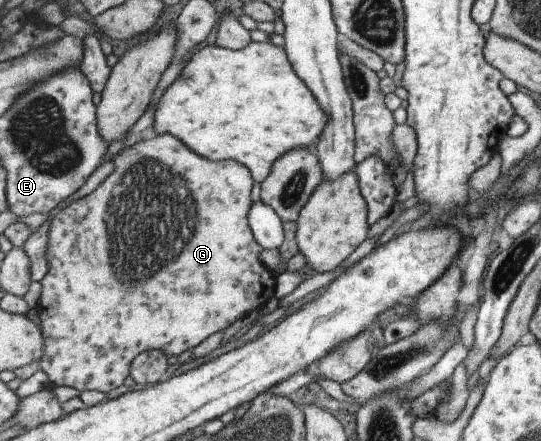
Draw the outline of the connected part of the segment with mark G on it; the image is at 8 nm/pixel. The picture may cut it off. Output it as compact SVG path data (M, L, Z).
M169 134L156 135L144 142L135 142L129 148L122 145L111 161L113 172L93 192L74 201L71 200L69 204L61 208L51 218L51 224L47 230L47 244L45 244L47 273L40 280L41 294L39 294L35 309L41 324L41 338L43 338L43 356L38 366L47 375L50 387L109 392L123 384L123 380L128 376L127 366L139 352L157 348L165 356L181 354L183 350L201 344L211 334L224 332L237 318L255 310L263 312L265 307L273 301L276 276L259 261L258 255L263 248L255 242L247 226L247 210L251 204L249 191L253 186L253 179L245 166L237 162L229 162L229 160L225 162L205 160Z

